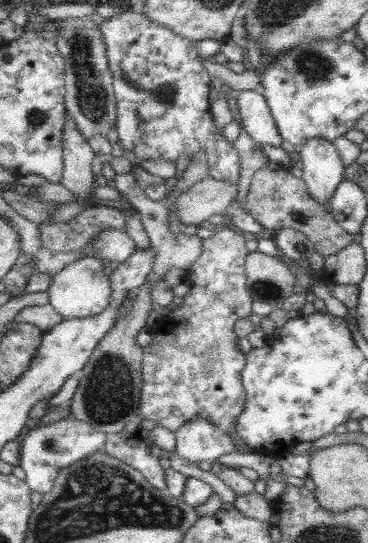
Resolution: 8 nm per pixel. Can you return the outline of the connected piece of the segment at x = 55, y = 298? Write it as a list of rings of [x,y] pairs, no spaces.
[[[84,257],[73,262],[53,277],[52,287],[47,291],[50,305],[63,315],[65,320],[85,320],[106,311],[113,289],[111,277],[104,272],[105,268],[105,262],[97,257]]]

